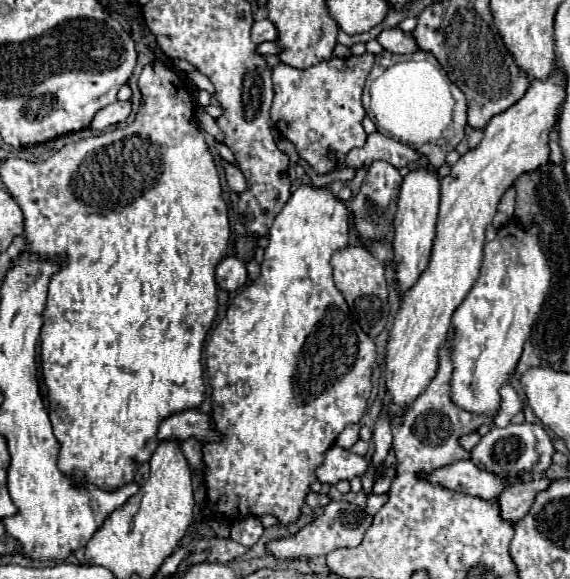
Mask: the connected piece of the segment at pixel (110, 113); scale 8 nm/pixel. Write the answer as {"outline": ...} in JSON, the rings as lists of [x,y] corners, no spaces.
{"outline":[[[113,102],[95,114],[93,122],[89,124],[89,130],[105,130],[107,126],[119,124],[129,116],[129,112],[131,112],[129,102]]]}

